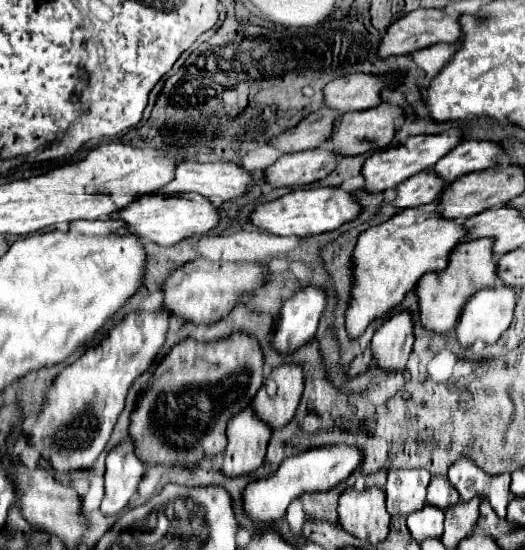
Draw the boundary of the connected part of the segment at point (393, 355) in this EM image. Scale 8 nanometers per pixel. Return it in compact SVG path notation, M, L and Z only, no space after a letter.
M398 311L388 317L372 337L372 355L378 367L404 371L414 345L414 319L410 311Z

